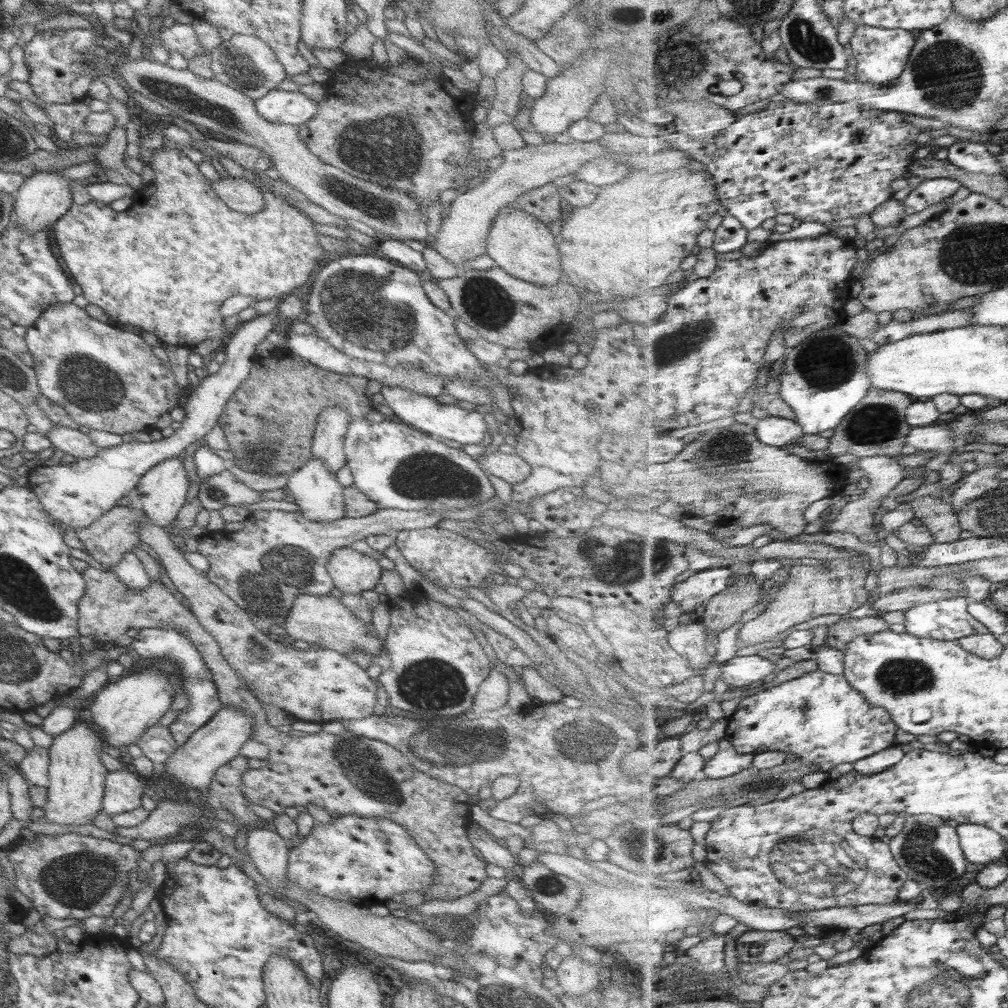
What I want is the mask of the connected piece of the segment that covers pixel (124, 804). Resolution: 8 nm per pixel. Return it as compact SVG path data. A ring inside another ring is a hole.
M129 767L116 772L108 772L103 782L101 813L117 816L140 807L143 784L140 776Z

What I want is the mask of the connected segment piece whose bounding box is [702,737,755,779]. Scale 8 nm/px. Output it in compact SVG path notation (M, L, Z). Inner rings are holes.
M726 737L719 741L717 753L707 761L702 776L718 779L733 776L753 767L755 755L739 752Z

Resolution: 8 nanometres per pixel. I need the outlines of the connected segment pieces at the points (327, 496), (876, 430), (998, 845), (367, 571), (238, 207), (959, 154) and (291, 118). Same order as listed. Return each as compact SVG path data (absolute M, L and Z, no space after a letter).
M311 458L301 465L297 470L289 473L286 477L285 488L293 496L293 502L303 518L313 522L333 522L344 517L344 506L342 503L342 487L337 483L335 475L325 468L321 461Z
M872 388L868 395L859 403L859 406L853 408L853 410L837 425L835 430L835 436L831 438L831 448L829 452L831 454L850 454L857 455L857 447L861 444L883 444L883 442L889 442L889 440L901 440L905 443L905 439L909 433L911 433L912 426L906 421L906 410L915 402L909 394L904 392L897 392L896 390L883 390L879 388Z
M958 824L961 848L969 863L985 867L999 863L1006 858L1005 838L995 830L979 824Z
M344 546L330 553L326 571L341 595L360 595L377 584L382 569L369 555Z
M229 176L219 181L209 181L209 184L231 211L250 215L264 207L261 190L244 178Z
M969 140L953 143L948 147L948 160L959 168L975 174L1005 174L1005 165L992 154L988 145Z
M273 89L254 101L257 116L276 124L300 125L315 115L316 102L299 91Z

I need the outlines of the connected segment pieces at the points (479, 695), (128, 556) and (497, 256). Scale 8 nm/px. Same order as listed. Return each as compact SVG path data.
M491 670L487 678L479 684L470 710L497 710L506 704L508 697L508 678L498 670Z
M127 551L121 555L119 562L115 566L108 568L115 576L117 582L125 584L125 588L129 590L145 590L150 580L146 574L147 569L144 568L139 560L139 553Z
M512 206L501 207L498 213L491 220L488 235L486 238L485 254L494 262L494 266L506 272L509 276L516 277L517 280L523 280L529 284L550 286L557 284L563 278L560 267L560 254L556 248L556 242L553 235L540 220L533 218L527 212Z

